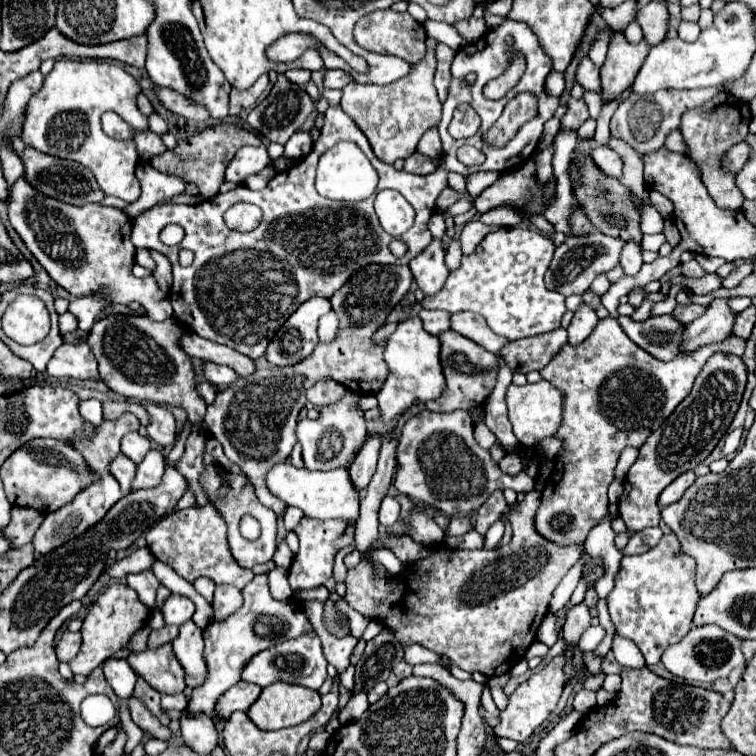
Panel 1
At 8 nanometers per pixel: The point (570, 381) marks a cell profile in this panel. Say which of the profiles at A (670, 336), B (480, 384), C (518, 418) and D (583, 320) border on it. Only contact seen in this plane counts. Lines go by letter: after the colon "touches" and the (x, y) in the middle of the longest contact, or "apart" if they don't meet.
A: touches (641, 347)
B: apart
C: touches (562, 400)
D: touches (586, 338)

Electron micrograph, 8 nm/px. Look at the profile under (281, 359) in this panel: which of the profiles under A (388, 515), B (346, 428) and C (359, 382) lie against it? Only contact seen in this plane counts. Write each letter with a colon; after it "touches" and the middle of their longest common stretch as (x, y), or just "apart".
A: apart
B: apart
C: touches (298, 362)

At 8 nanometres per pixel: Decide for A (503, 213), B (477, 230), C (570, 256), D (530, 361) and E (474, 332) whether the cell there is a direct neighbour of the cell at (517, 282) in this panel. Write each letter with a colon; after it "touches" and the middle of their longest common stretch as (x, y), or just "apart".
A: touches (507, 226)
B: touches (479, 243)
C: touches (544, 277)
D: touches (535, 334)
E: touches (485, 320)

